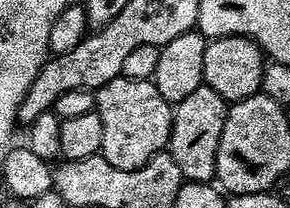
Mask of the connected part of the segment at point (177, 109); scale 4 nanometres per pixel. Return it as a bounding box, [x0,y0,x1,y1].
[168,83,228,183]

